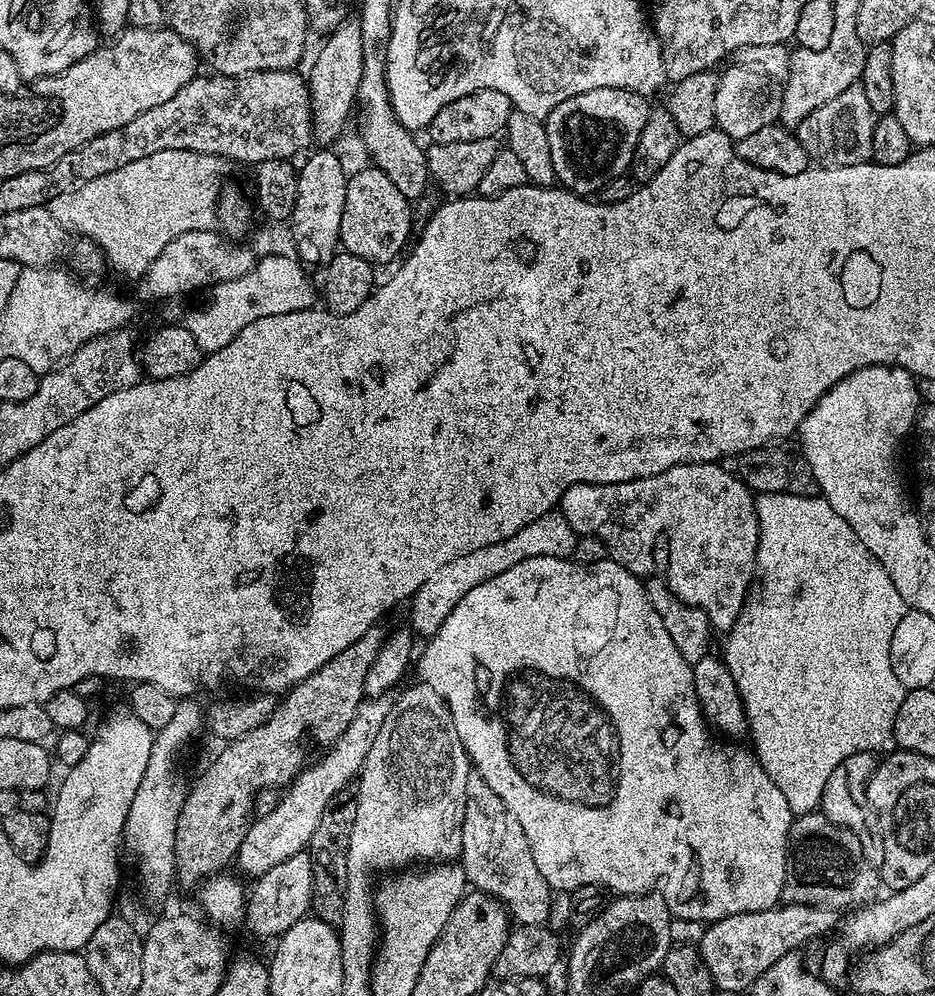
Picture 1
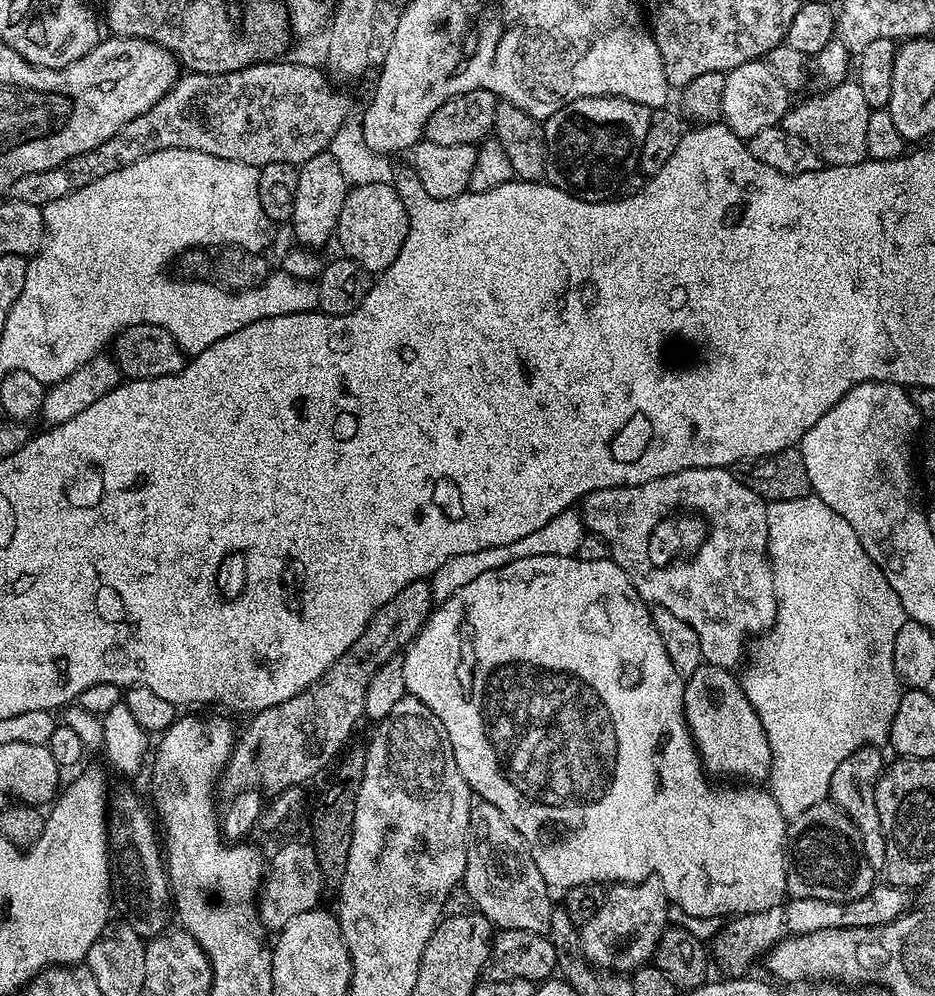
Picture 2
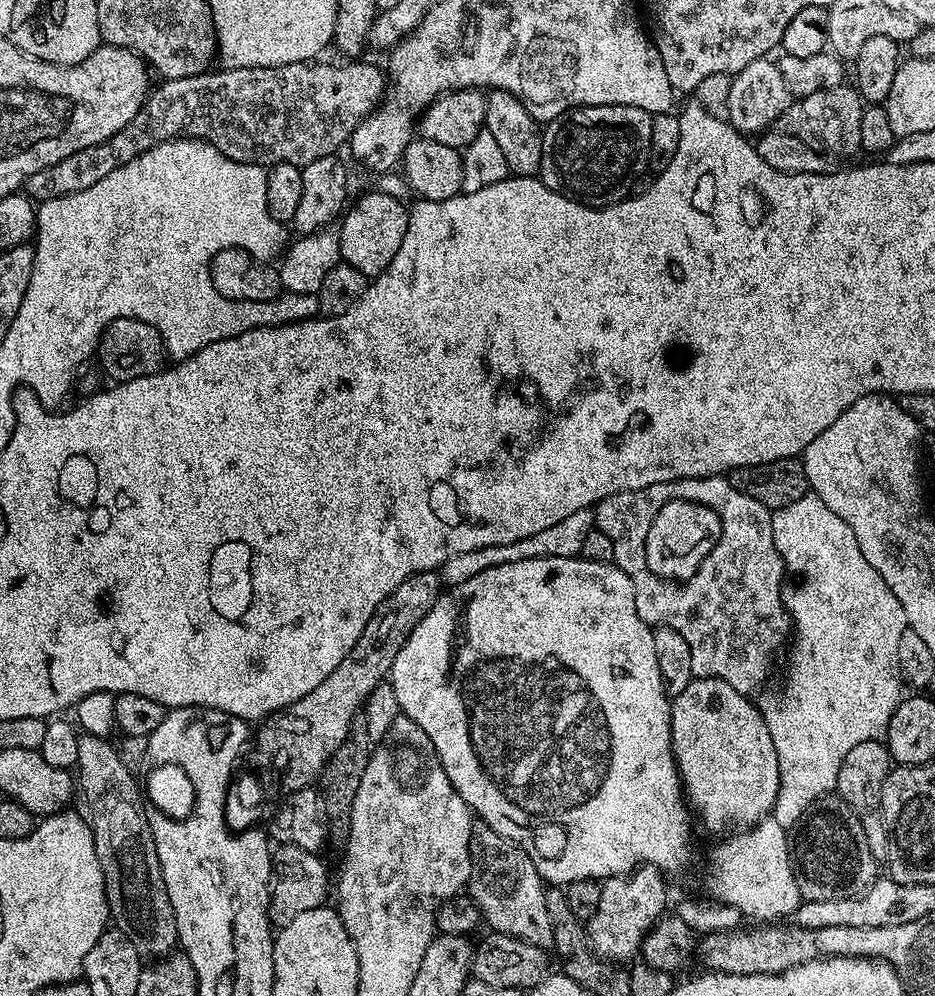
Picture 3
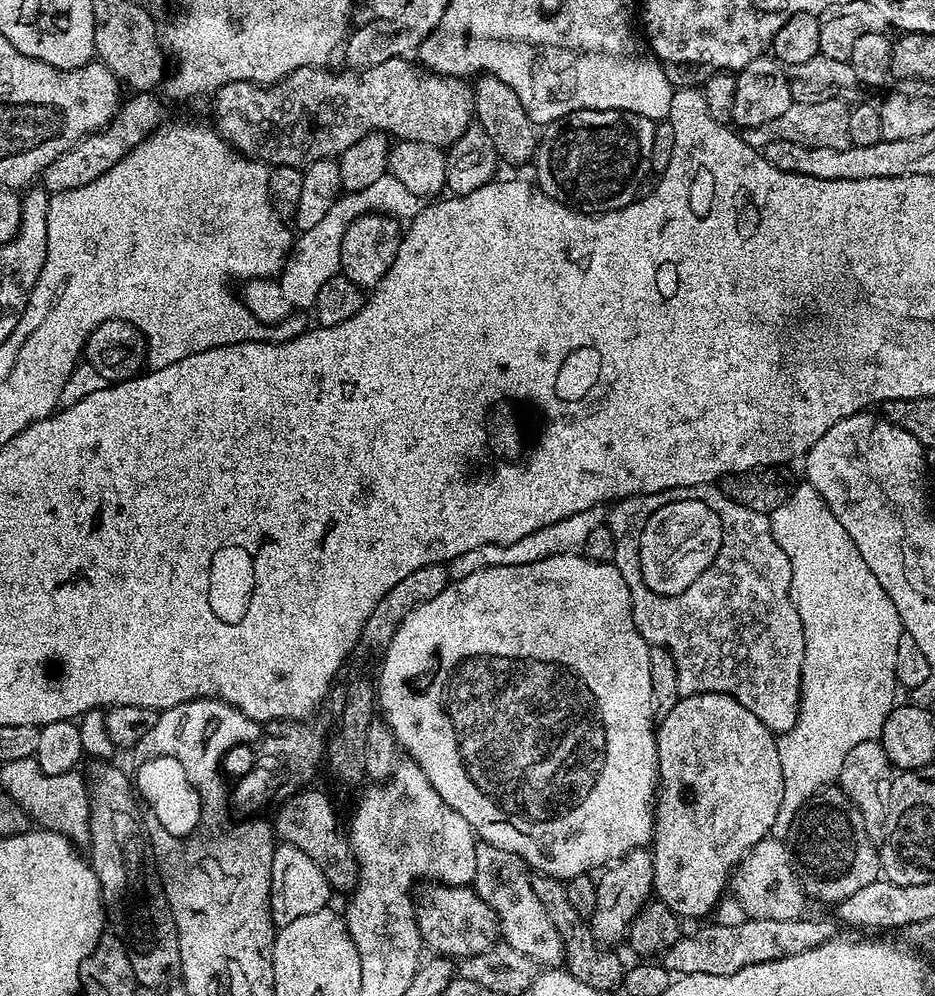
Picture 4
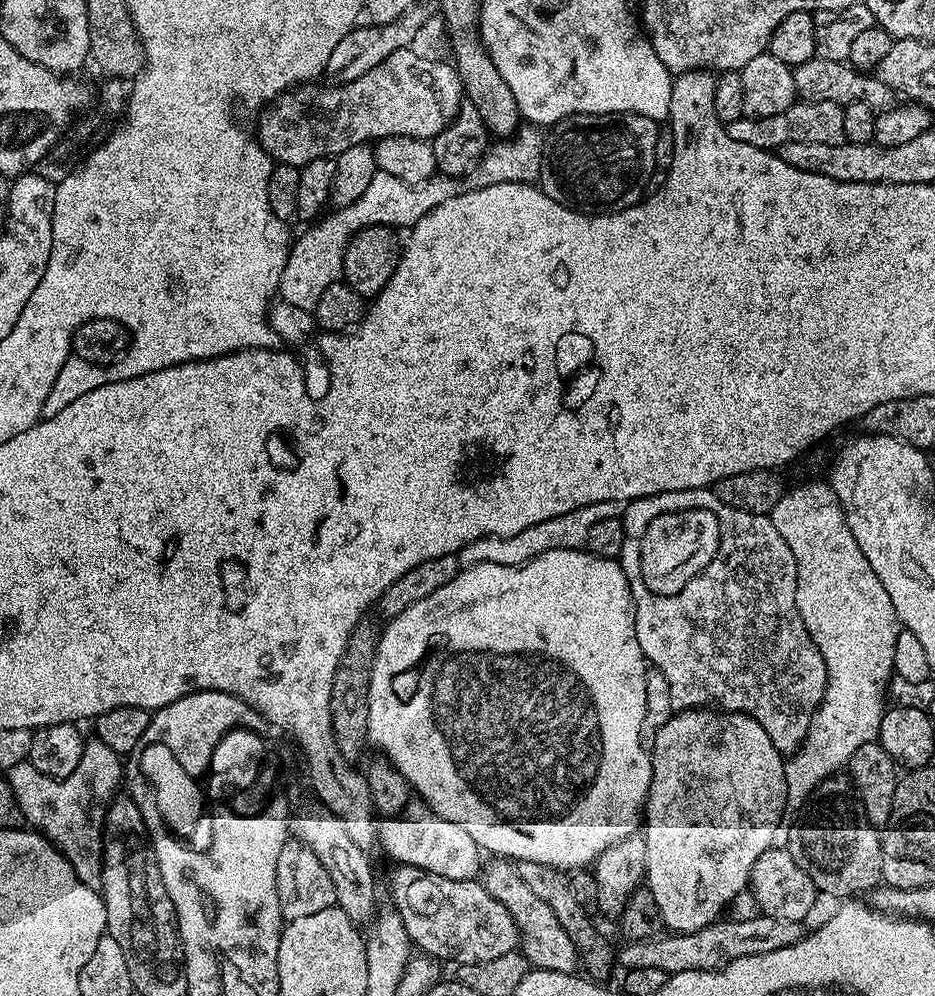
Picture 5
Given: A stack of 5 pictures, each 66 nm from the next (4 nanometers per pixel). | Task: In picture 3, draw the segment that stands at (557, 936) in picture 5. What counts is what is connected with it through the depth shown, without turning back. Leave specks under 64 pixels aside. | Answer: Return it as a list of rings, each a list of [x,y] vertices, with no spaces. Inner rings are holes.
[[[487,826],[473,827],[468,845],[472,859],[472,873],[468,879],[468,888],[470,893],[472,892],[470,900],[478,909],[483,923],[485,925],[488,923],[487,927],[493,932],[501,932],[507,936],[525,940],[545,950],[551,949],[552,927],[550,926],[550,914],[546,910],[546,884],[540,879],[534,862],[530,862],[524,849]]]

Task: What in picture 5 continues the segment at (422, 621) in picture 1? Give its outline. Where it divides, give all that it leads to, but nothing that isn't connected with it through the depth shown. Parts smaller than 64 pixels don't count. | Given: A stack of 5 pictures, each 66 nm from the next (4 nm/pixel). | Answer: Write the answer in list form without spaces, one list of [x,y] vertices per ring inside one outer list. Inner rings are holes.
[[[621,501],[594,502],[590,506],[570,510],[570,514],[558,514],[558,518],[546,518],[546,522],[538,522],[538,526],[530,526],[526,530],[522,530],[522,534],[514,534],[510,538],[484,536],[481,540],[475,540],[465,546],[458,554],[458,559],[465,568],[478,566],[482,562],[494,562],[502,566],[516,566],[546,554],[546,550],[583,549],[586,534],[597,522],[602,522],[611,516],[619,517],[621,512]]]

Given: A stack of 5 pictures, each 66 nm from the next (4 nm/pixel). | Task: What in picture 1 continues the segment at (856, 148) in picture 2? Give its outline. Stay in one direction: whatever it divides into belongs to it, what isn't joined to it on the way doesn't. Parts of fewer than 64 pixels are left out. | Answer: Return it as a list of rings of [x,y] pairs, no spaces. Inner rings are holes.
[[[857,82],[846,86],[846,90],[838,94],[838,98],[830,98],[830,102],[818,106],[818,110],[811,112],[794,131],[809,157],[817,165],[825,168],[858,166],[872,160],[874,126],[877,119],[876,112],[870,110],[866,90],[862,90],[862,86]]]

